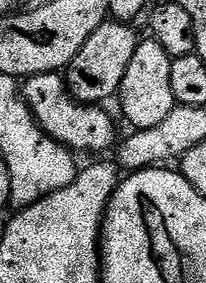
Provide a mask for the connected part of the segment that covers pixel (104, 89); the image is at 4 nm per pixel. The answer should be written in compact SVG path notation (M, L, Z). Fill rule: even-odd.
M105 19L82 43L82 51L74 55L74 59L66 70L68 93L82 105L103 106L117 96L122 89L122 79L126 76L126 67L130 67L130 58L138 47L141 38L132 30L131 24L122 21Z

